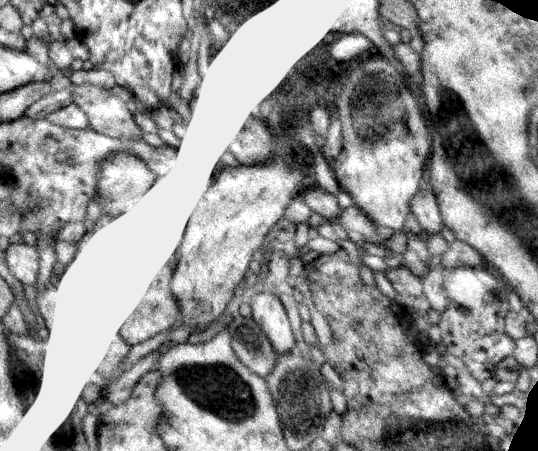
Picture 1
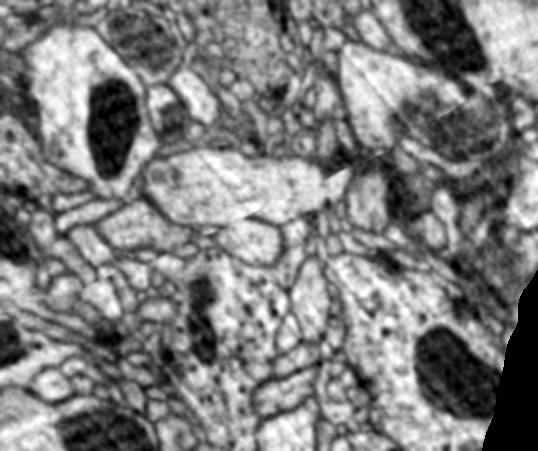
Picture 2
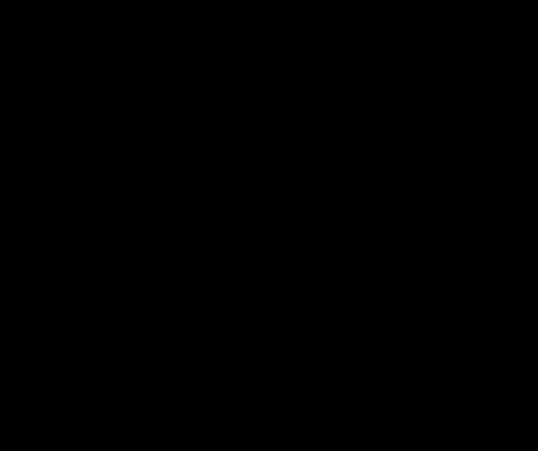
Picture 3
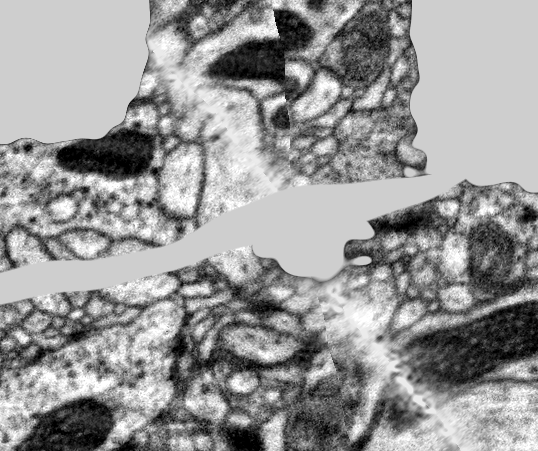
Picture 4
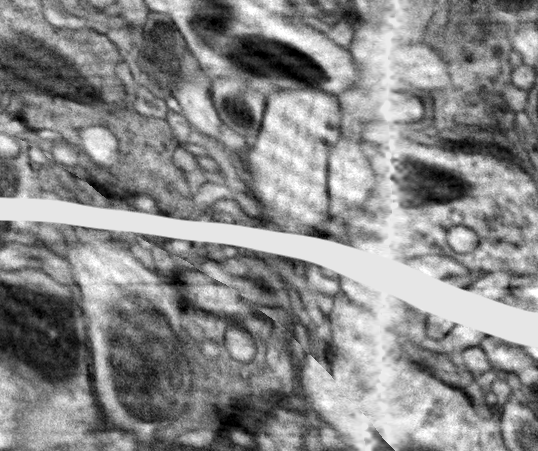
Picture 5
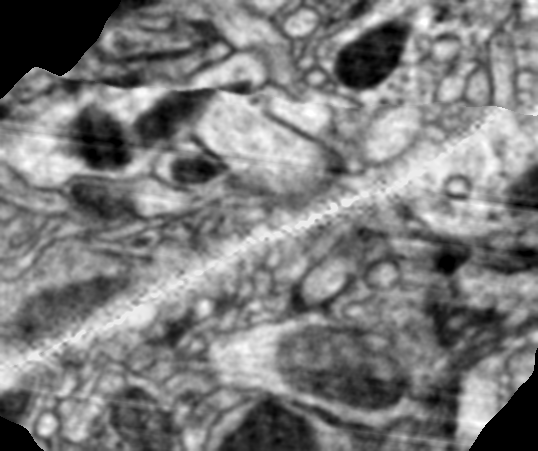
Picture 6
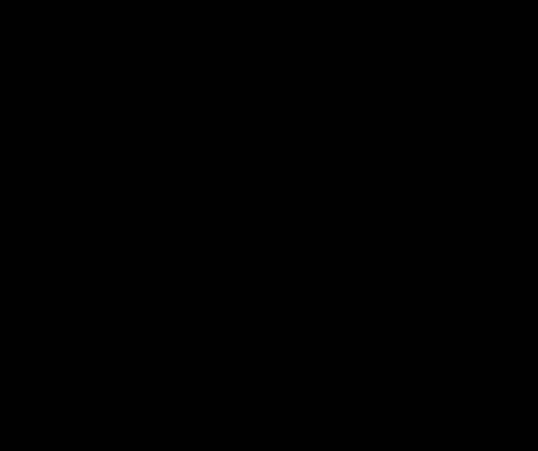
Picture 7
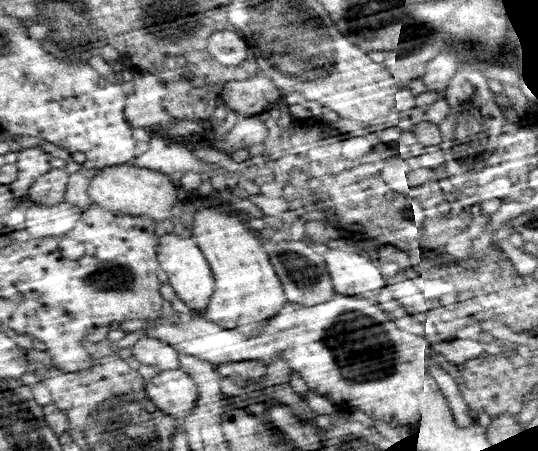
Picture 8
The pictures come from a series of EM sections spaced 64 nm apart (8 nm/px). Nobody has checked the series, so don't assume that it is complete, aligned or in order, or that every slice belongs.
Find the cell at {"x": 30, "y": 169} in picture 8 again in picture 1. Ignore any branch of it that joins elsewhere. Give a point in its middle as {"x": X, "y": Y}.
{"x": 9, "y": 106}

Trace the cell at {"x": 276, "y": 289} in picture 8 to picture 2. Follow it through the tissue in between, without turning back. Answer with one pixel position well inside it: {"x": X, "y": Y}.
{"x": 220, "y": 187}

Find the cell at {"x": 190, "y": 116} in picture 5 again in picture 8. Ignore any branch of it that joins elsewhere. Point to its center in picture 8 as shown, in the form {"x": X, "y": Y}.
{"x": 355, "y": 273}

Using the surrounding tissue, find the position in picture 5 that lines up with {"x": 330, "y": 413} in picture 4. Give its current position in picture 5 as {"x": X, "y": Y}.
{"x": 151, "y": 352}

